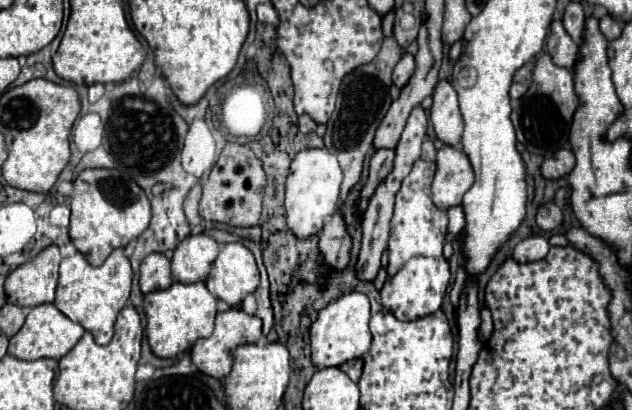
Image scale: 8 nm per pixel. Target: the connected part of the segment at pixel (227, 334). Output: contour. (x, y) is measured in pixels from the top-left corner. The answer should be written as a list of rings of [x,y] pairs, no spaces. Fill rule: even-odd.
[[[226,310],[216,314],[216,328],[210,338],[198,340],[192,346],[192,362],[194,366],[212,378],[224,378],[232,370],[232,348],[240,344],[254,344],[262,336],[262,322],[258,316],[248,316],[244,310]]]

